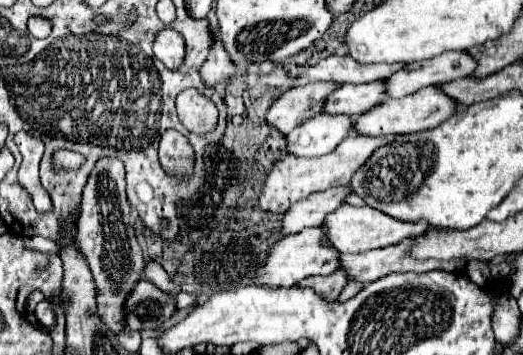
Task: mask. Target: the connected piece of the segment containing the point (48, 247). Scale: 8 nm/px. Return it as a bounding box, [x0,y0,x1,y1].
[24,236,59,255]

